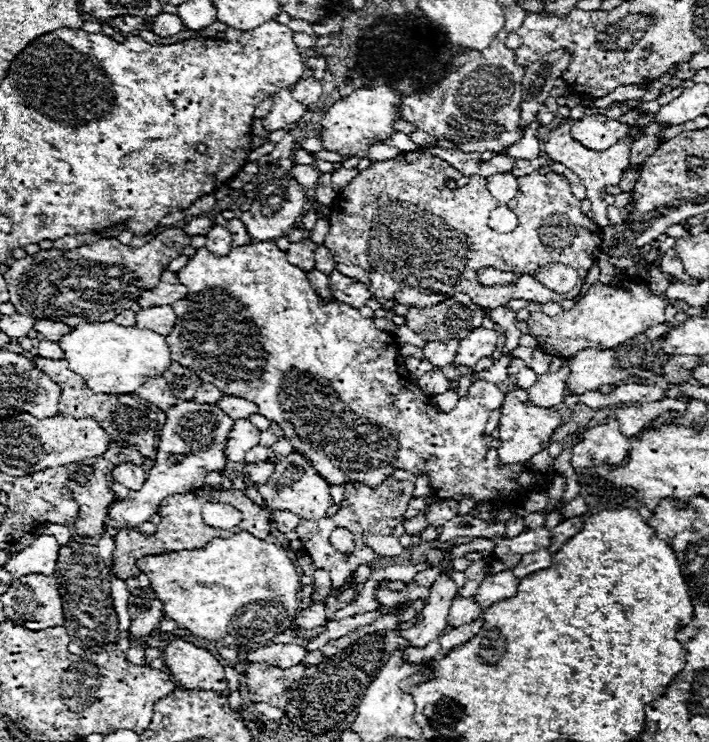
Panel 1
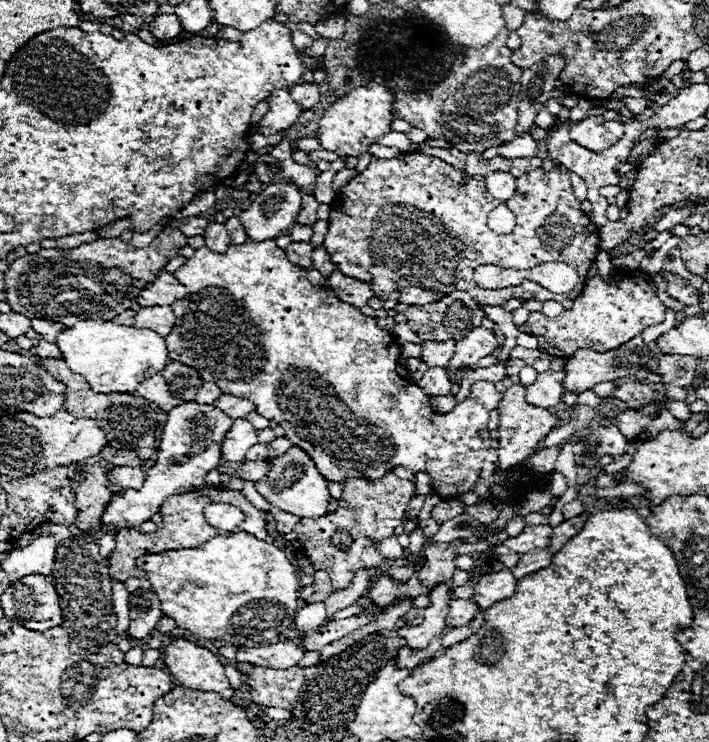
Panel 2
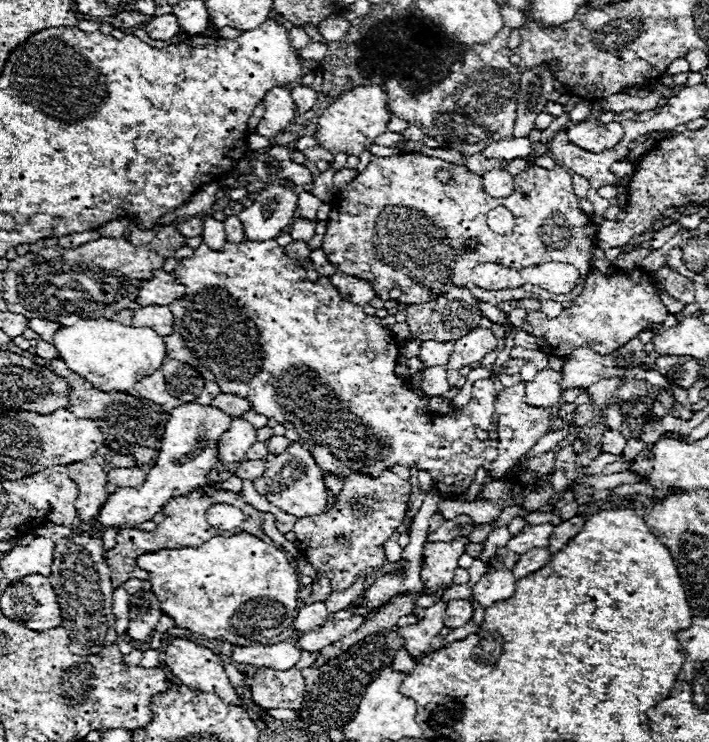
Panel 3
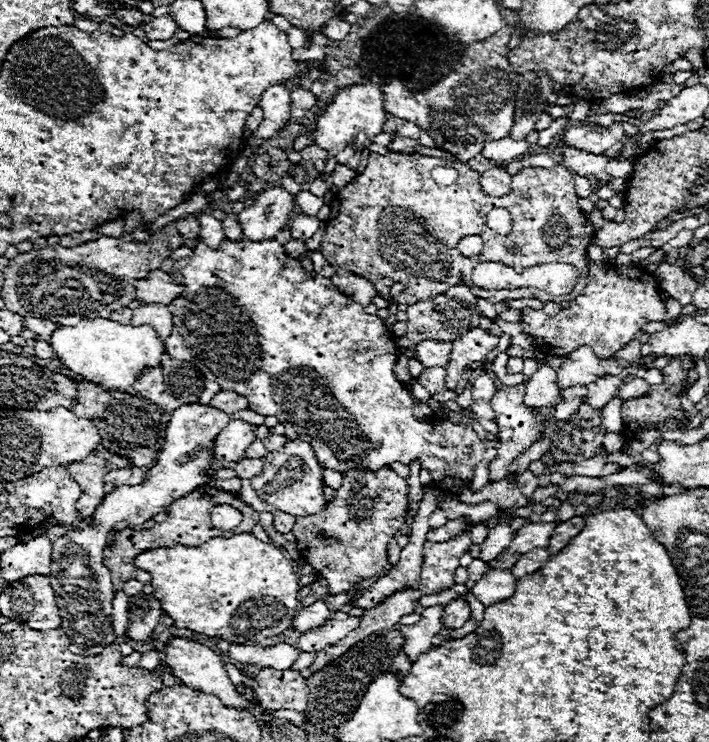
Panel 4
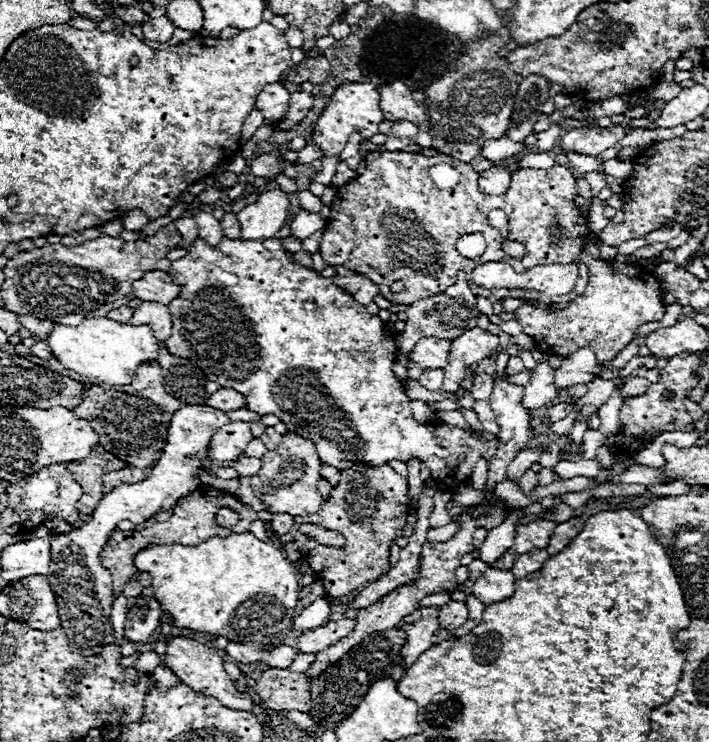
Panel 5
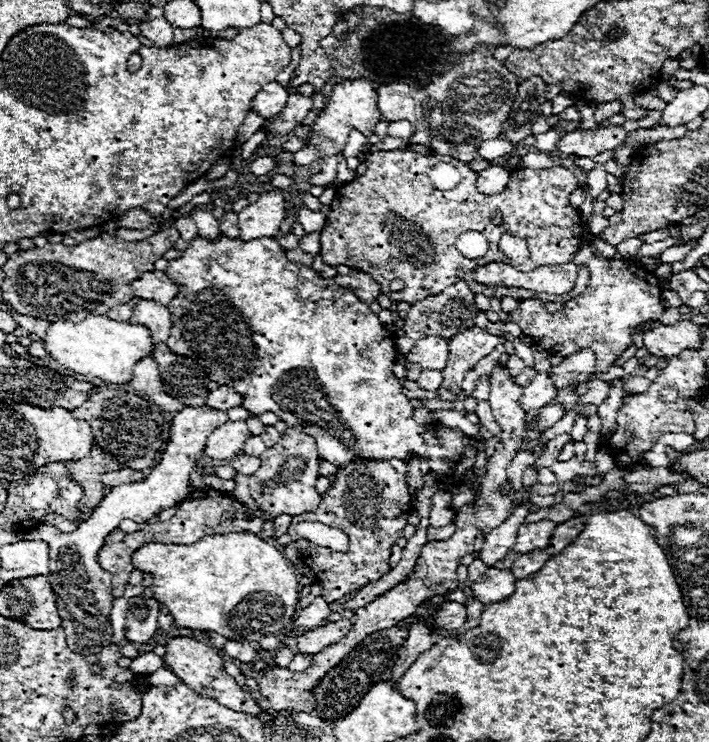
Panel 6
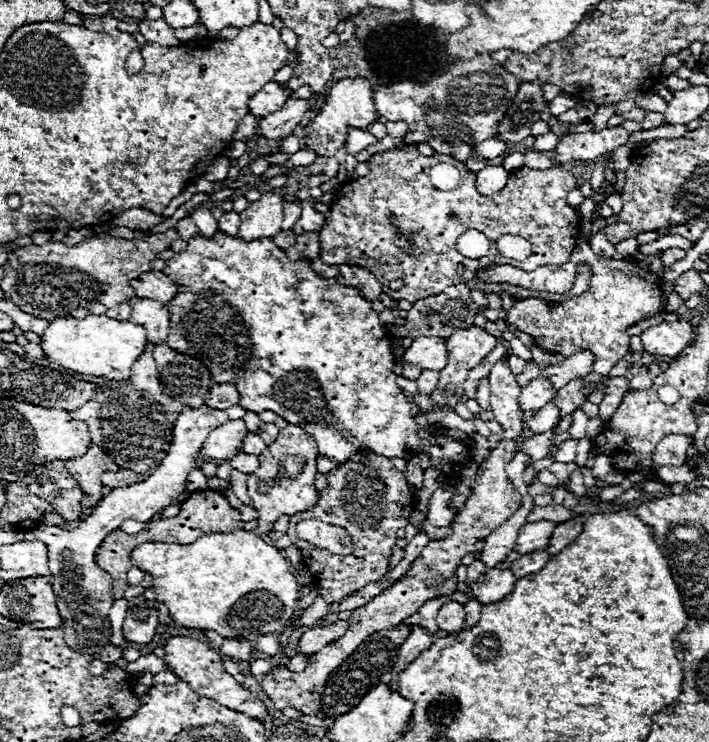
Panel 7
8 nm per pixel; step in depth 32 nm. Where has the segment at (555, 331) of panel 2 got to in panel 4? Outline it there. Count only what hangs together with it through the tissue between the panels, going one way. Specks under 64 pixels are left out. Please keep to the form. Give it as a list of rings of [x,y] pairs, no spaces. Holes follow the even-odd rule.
[[[590,260],[584,294],[572,300],[570,308],[562,310],[556,318],[546,316],[542,310],[524,308],[522,328],[526,334],[536,338],[538,350],[546,356],[568,356],[580,346],[590,346],[598,356],[608,358],[624,348],[630,340],[634,340],[636,332],[644,324],[662,322],[664,316],[666,308],[658,294],[658,282],[650,272],[646,272],[644,268],[624,266],[610,266],[602,270]],[[574,314],[582,318],[574,318]]]

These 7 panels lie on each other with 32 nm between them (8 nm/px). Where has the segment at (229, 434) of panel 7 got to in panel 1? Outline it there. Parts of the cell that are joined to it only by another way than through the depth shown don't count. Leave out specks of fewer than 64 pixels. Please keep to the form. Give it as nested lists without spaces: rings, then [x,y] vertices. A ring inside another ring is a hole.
[[[236,420],[228,442],[226,442],[226,458],[230,462],[242,462],[244,454],[258,446],[260,442],[260,430],[250,420]]]

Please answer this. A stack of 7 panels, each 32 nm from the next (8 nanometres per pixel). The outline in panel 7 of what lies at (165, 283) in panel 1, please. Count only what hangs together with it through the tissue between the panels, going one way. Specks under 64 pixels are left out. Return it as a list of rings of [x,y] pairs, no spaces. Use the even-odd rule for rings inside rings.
[[[158,270],[144,272],[138,280],[130,280],[130,286],[138,298],[152,298],[162,304],[168,304],[178,294],[178,286]]]

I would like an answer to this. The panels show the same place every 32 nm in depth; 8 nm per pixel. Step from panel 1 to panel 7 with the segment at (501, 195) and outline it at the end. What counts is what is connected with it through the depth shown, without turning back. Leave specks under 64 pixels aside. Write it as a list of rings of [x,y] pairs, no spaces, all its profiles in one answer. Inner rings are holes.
[[[486,166],[482,172],[476,174],[476,188],[484,196],[496,194],[506,186],[508,176],[510,176],[510,172],[504,170],[502,166]]]

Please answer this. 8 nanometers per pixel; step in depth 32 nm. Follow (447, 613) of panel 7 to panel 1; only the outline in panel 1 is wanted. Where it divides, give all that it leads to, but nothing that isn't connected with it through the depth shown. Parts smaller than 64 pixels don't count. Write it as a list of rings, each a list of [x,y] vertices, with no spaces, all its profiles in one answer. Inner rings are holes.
[[[458,596],[458,600],[454,600],[454,604],[450,606],[448,624],[450,624],[450,626],[470,624],[470,622],[474,622],[482,612],[484,612],[484,608],[482,608],[474,598],[462,598],[462,596]]]

